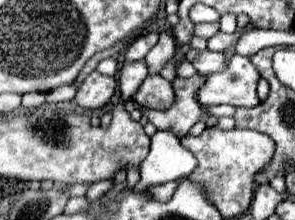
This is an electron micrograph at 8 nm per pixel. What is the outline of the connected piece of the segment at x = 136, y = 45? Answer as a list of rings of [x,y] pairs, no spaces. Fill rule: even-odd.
[[[144,32],[144,34],[140,34],[128,46],[128,50],[126,50],[126,62],[144,60],[144,56],[154,48],[156,42],[158,42],[158,32]]]

